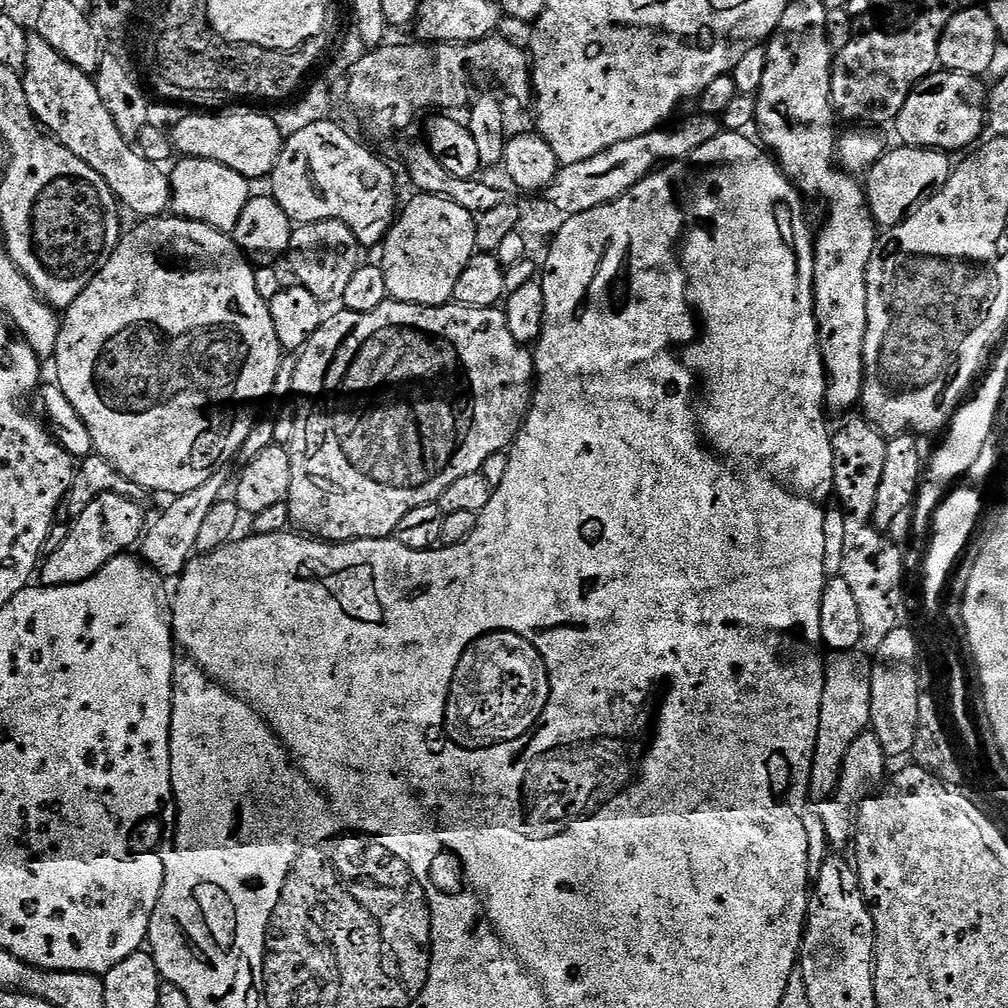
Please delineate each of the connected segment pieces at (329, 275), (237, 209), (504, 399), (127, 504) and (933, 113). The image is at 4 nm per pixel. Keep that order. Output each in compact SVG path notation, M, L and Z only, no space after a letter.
M323 220L293 227L286 259L292 267L293 274L296 275L295 283L310 290L310 294L314 294L314 298L318 298L320 304L331 306L339 305L343 301L350 277L362 263L360 255L362 255L360 243L350 230L350 226L337 220Z
M184 156L177 159L173 168L170 168L170 179L172 182L172 207L171 211L177 217L186 220L196 220L199 224L208 224L225 234L235 233L238 226L238 218L242 218L242 210L246 210L250 199L250 180L240 173L219 164L214 160L203 160L202 157Z
M390 298L378 306L378 310L340 310L337 316L329 315L299 353L292 375L292 391L295 399L300 399L300 408L295 409L296 432L290 445L292 481L286 501L292 524L309 537L333 544L345 544L347 540L383 540L395 533L398 522L402 522L410 510L437 503L442 493L452 483L458 482L458 478L481 471L491 456L500 451L503 453L516 439L528 418L528 409L532 407L534 356L514 338L514 334L510 334L503 307L472 308L449 302L427 308L425 304L407 304Z
M103 492L98 498L94 498L94 502L90 502L90 506L86 506L86 510L82 510L82 514L75 517L74 523L76 525L73 523L69 527L68 536L60 543L58 550L47 553L46 559L38 572L39 583L49 588L61 588L67 584L79 584L81 580L89 580L94 574L98 574L98 570L106 567L115 556L125 555L131 549L128 547L132 543L135 545L141 539L146 528L144 512L136 503L135 499L119 496L113 492Z
M937 70L920 81L894 121L901 141L910 148L934 148L949 154L956 154L959 148L971 149L984 128L986 132L986 88L984 92L980 83L977 77L947 70Z

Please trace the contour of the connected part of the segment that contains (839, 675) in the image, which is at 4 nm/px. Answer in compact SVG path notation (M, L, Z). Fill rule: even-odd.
M863 651L838 652L827 661L824 670L824 689L822 690L822 706L820 707L820 729L816 753L812 763L811 795L831 797L840 787L840 771L844 768L844 756L860 735L872 723L872 698L870 694L872 682L872 660L863 656Z

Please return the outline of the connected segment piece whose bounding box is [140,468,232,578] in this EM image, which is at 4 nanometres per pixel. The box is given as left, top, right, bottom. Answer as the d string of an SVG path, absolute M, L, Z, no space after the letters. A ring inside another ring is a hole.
M226 468L220 469L197 489L188 491L186 495L175 497L164 514L153 525L151 523L147 527L146 533L140 542L140 547L142 546L142 553L140 554L144 562L155 569L161 577L179 577L187 567L195 553L203 519L207 517L211 506L214 506L221 499L222 490L228 482L231 483L232 477L230 478L228 471L230 470Z

